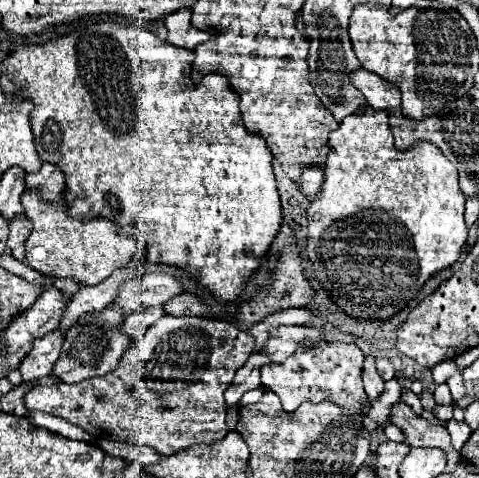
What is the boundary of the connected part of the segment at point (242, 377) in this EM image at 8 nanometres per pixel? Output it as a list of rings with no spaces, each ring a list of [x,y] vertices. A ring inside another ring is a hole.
[[[254,353],[246,363],[244,363],[244,367],[236,373],[236,377],[234,377],[234,385],[250,385],[250,389],[256,389],[258,387],[258,369],[262,367],[262,365],[266,365],[266,363],[270,363],[272,359],[264,353]]]

